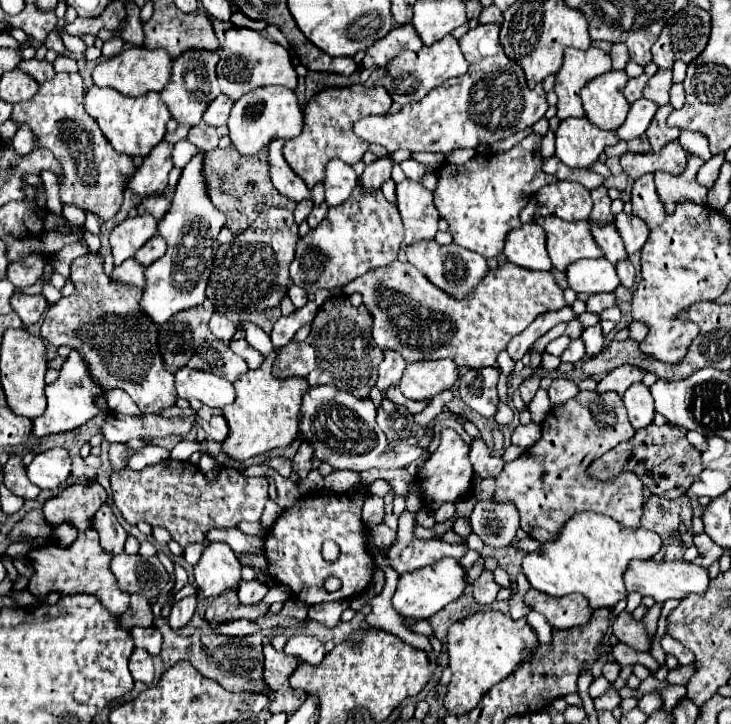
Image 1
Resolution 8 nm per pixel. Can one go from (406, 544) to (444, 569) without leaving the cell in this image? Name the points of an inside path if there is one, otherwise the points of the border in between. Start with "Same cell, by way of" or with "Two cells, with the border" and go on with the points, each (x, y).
Two cells, with the border (400, 575), (413, 572), (413, 570), (418, 570), (419, 568), (425, 568), (425, 566), (433, 566), (433, 564), (446, 557), (459, 561)

